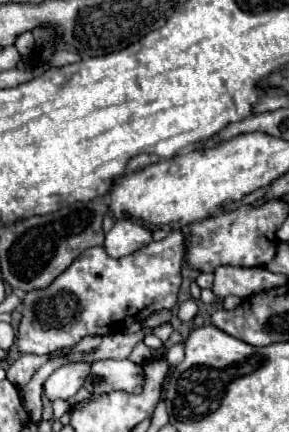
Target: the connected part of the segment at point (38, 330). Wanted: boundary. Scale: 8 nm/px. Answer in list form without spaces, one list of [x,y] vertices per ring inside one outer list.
[[[181,230],[171,232],[159,242],[151,242],[131,256],[119,260],[109,258],[105,248],[89,248],[47,288],[31,290],[23,296],[23,318],[17,330],[17,348],[23,354],[49,354],[63,346],[73,346],[85,336],[107,336],[127,330],[133,322],[143,322],[159,310],[171,310],[177,304],[181,284],[181,264],[185,252],[185,236]]]

